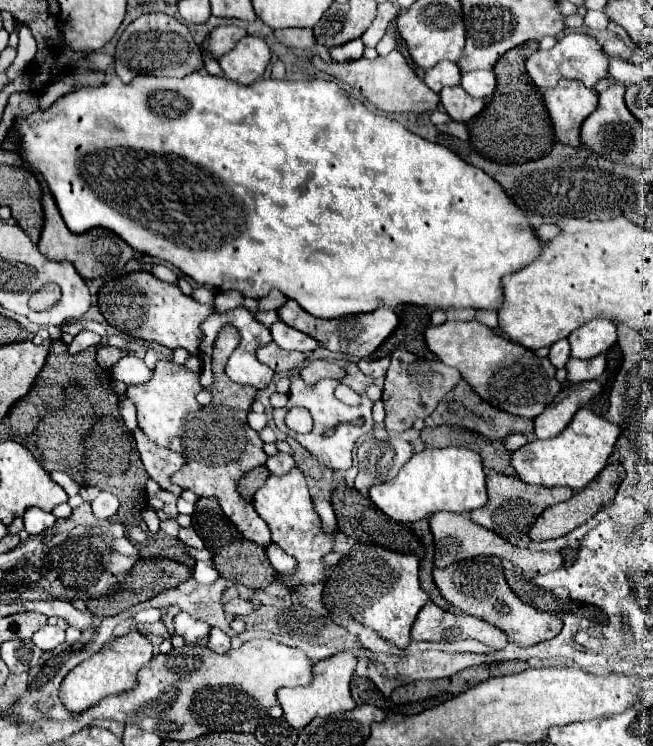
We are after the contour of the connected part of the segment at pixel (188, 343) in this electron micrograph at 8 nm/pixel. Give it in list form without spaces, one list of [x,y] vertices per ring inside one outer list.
[[[132,272],[124,278],[110,280],[98,294],[98,304],[110,326],[148,342],[158,342],[166,348],[184,348],[190,354],[200,352],[202,330],[200,324],[214,314],[212,304],[200,304],[192,296],[186,296],[176,284],[156,280],[150,272]]]

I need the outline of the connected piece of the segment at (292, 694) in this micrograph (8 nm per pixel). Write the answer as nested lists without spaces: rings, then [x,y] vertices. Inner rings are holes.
[[[340,652],[336,656],[324,658],[314,666],[314,682],[308,686],[296,686],[296,688],[280,688],[278,690],[278,704],[284,710],[286,722],[300,730],[306,724],[310,724],[316,716],[330,716],[344,710],[354,710],[356,702],[350,696],[350,680],[356,668],[356,656],[350,652]]]

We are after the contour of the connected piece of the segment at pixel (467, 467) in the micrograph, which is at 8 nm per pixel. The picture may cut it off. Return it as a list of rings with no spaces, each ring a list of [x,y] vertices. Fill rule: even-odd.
[[[462,446],[426,448],[414,454],[390,482],[370,488],[372,502],[396,522],[418,522],[434,512],[476,510],[488,502],[486,474],[480,454]]]

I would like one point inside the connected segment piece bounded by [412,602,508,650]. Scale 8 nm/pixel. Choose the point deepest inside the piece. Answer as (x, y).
(433, 624)

